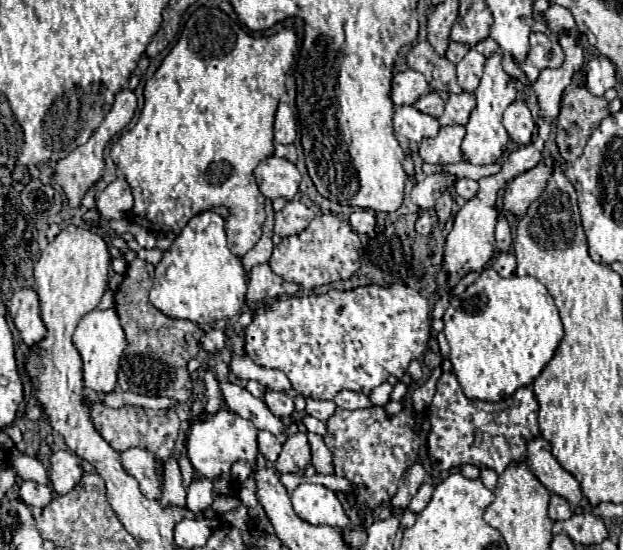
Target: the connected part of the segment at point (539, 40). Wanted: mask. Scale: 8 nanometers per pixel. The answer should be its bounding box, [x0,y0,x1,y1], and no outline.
[519,32,563,84]

